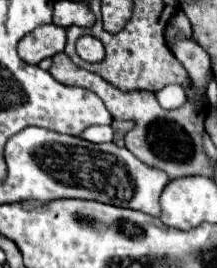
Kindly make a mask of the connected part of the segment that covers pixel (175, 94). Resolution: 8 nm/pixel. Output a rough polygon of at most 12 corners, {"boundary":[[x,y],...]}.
{"boundary":[[167,85],[155,91],[159,105],[177,109],[187,103],[181,85]]}

